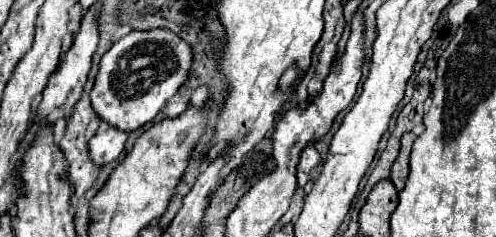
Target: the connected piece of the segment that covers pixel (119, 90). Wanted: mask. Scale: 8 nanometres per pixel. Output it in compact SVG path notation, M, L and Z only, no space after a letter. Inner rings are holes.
M169 29L131 31L129 35L123 35L117 43L113 43L113 47L101 57L101 67L91 91L91 103L103 121L119 129L101 129L89 141L91 159L97 165L117 161L125 151L125 143L129 137L129 133L125 131L135 131L145 123L151 123L161 107L167 103L167 99L171 99L179 91L179 87L189 81L187 77L191 65L191 45L187 45L187 41L181 41L181 37L177 37Z

